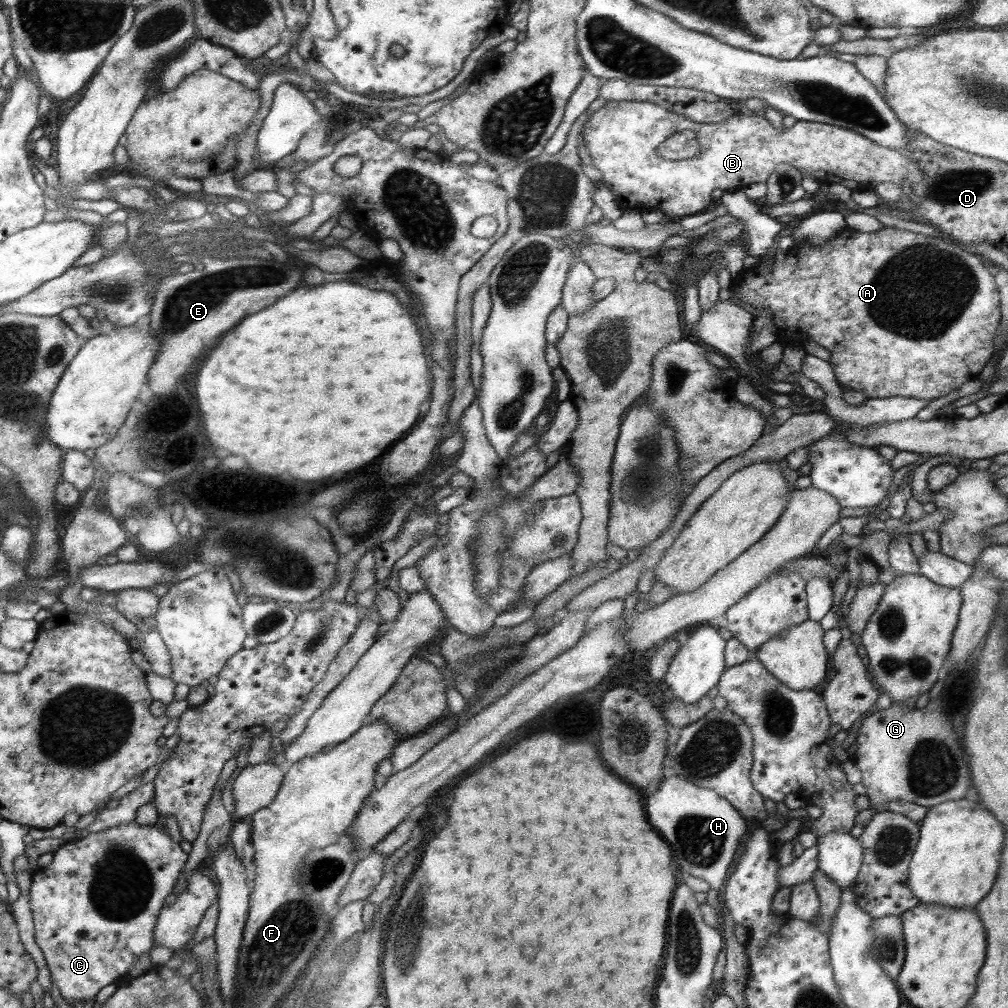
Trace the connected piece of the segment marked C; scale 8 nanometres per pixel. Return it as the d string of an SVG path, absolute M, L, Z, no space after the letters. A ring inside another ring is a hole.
M136 820L128 824L119 824L100 832L90 832L84 838L68 840L58 850L53 852L53 860L50 865L38 868L38 870L33 872L28 903L33 914L35 943L41 948L47 962L47 967L51 972L51 979L58 986L62 998L68 1005L72 1005L72 1002L75 1000L95 998L101 988L116 982L118 978L122 978L122 976L128 974L128 971L134 966L140 956L147 959L144 954L152 948L153 932L157 916L177 891L176 883L183 874L189 854L184 853L180 845L168 833L160 831L154 824L150 826L138 826L135 822Z

